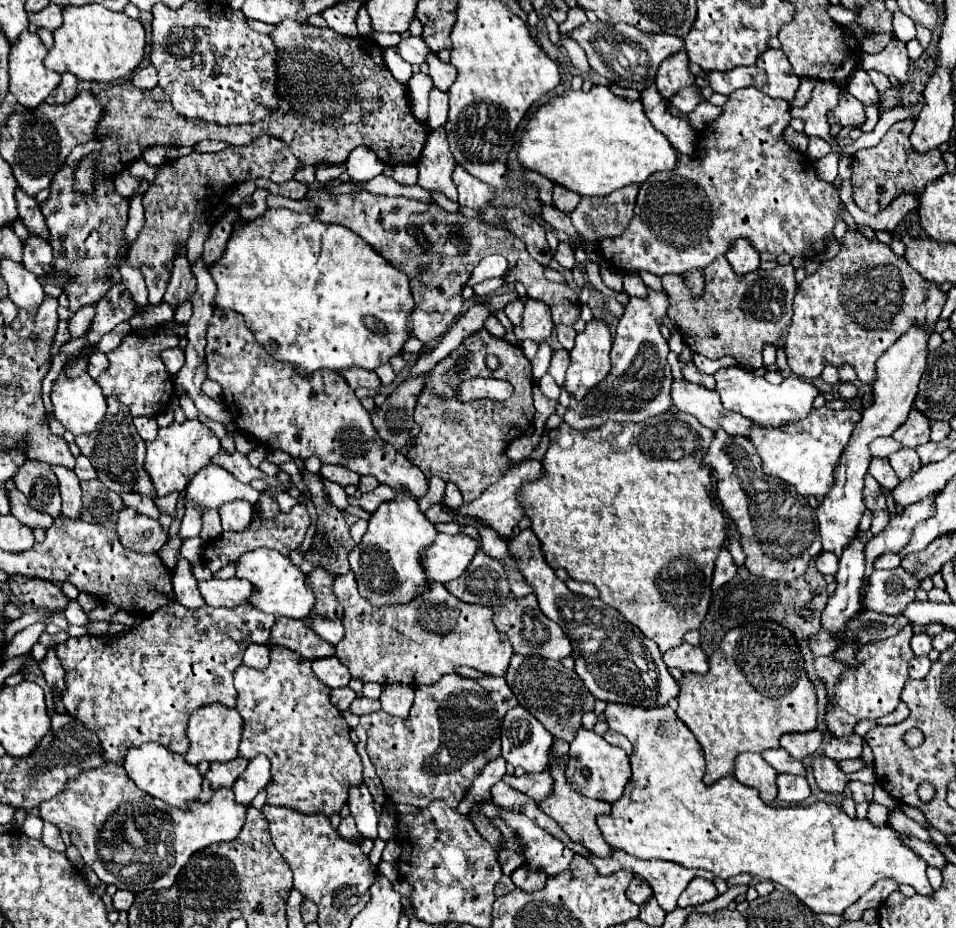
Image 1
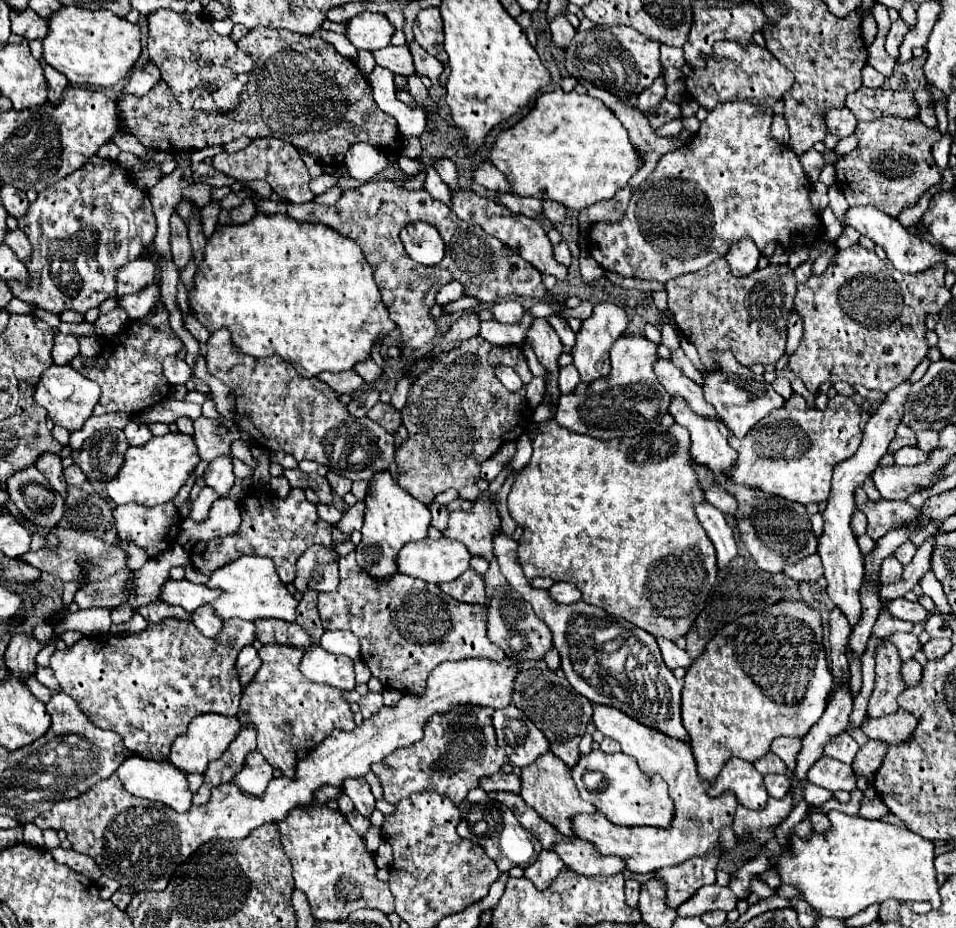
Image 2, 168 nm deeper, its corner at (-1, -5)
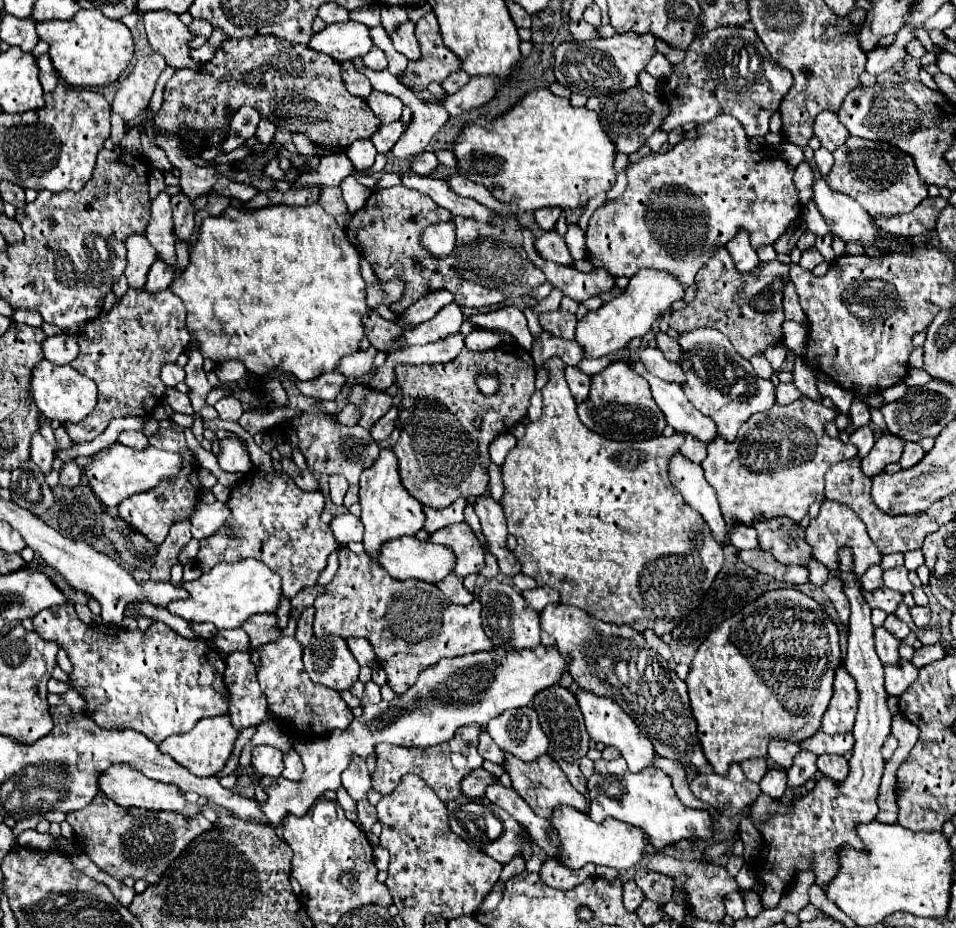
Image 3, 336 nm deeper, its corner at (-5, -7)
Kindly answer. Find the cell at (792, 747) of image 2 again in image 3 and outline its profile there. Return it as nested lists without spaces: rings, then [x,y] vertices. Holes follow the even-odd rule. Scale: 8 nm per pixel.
[[[770,740],[770,744],[768,744],[768,758],[784,770],[790,768],[790,764],[798,752],[800,752],[798,744],[792,744],[786,740]]]

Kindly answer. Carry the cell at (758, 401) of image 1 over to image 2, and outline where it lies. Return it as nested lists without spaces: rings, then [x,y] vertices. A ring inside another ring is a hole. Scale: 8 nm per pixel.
[[[724,352],[716,358],[722,364],[720,370],[704,376],[704,398],[706,402],[714,404],[718,416],[732,430],[732,434],[744,438],[764,416],[768,416],[776,408],[782,408],[786,400],[764,380],[764,376],[758,376],[750,368],[736,362],[736,358],[730,352]]]

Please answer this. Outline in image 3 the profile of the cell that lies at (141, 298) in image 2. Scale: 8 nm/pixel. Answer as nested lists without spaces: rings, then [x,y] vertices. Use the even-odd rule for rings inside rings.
[[[156,260],[148,272],[148,282],[146,282],[146,290],[148,292],[160,292],[166,290],[170,286],[170,282],[174,280],[174,266],[166,264],[164,260]]]

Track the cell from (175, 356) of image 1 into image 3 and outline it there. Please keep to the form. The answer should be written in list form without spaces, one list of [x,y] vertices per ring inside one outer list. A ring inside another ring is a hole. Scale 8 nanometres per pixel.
[[[166,364],[166,366],[162,368],[160,376],[162,376],[162,382],[164,382],[166,386],[176,386],[178,382],[184,380],[186,374],[184,374],[184,368],[180,368],[180,366],[176,366],[176,364]]]

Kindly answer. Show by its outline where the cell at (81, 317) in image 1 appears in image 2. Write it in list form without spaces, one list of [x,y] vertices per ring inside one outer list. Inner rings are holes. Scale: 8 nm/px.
[[[56,334],[54,338],[54,348],[52,348],[52,358],[54,364],[70,364],[74,356],[78,356],[78,338],[76,336],[66,336],[66,334]]]

